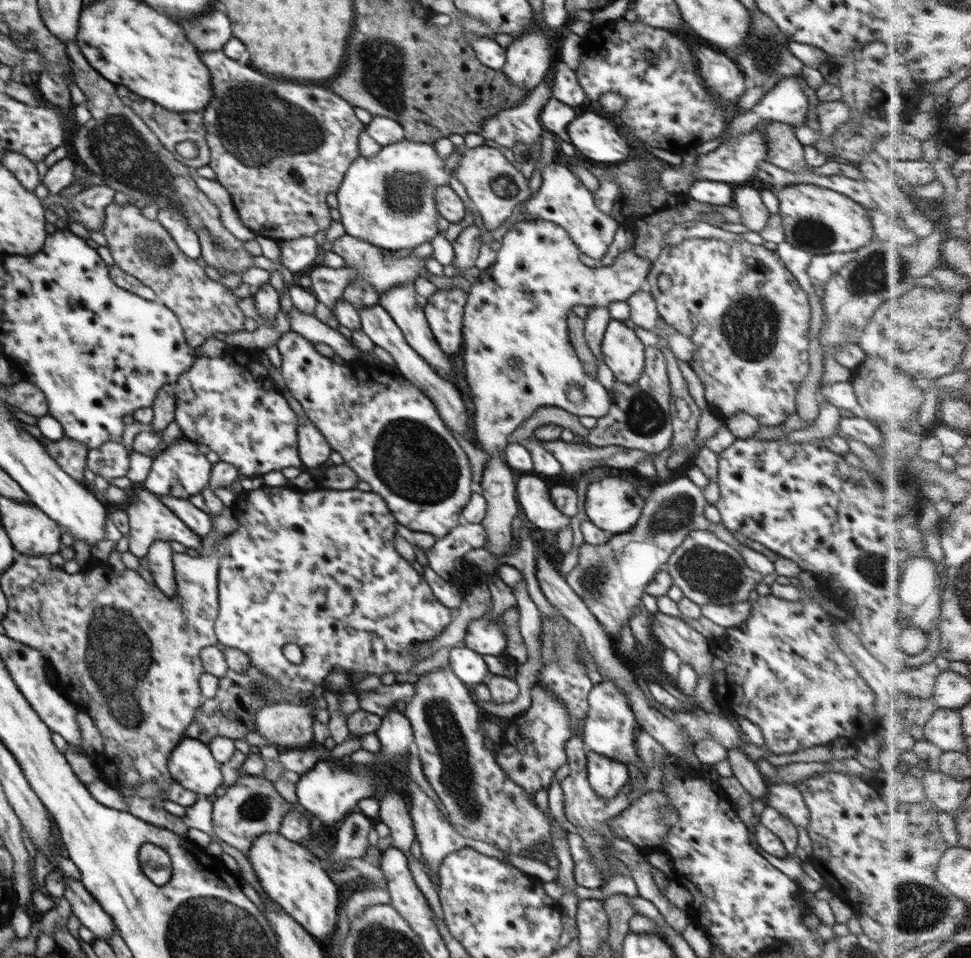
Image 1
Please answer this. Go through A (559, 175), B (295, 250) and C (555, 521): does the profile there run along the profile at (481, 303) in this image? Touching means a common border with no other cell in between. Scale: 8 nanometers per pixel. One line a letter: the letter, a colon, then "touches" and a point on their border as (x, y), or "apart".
A: touches (564, 229)
B: apart
C: touches (515, 494)

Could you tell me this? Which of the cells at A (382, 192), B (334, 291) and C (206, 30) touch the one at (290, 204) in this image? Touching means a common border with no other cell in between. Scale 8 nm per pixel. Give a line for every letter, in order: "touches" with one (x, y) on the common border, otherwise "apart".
A: touches (346, 172)
B: apart
C: touches (211, 51)

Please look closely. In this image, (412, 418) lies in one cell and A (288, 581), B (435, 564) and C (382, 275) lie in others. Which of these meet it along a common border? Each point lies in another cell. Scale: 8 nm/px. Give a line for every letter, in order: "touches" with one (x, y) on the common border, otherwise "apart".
A: touches (385, 505)
B: touches (448, 532)
C: apart

